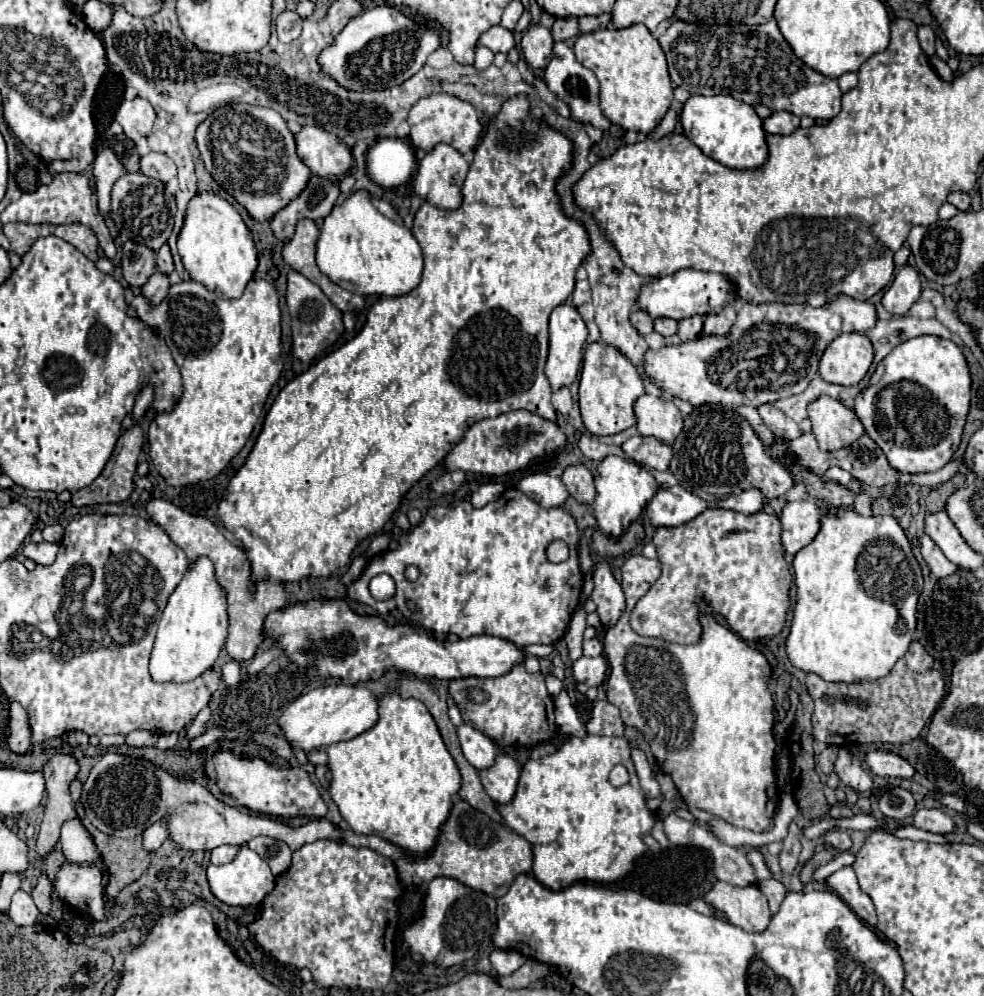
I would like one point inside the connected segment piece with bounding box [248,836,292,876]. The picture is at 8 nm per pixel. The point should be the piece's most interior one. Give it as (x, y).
(277, 855)

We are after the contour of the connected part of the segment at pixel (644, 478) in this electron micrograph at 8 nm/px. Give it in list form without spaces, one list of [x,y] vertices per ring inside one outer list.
[[[606,456],[598,466],[596,500],[592,504],[600,530],[606,536],[618,538],[630,526],[630,522],[642,516],[646,502],[656,494],[656,490],[658,490],[658,482],[644,466],[620,456]]]

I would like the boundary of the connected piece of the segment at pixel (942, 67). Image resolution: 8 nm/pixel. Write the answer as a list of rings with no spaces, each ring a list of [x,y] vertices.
[[[934,56],[934,58],[930,60],[930,62],[932,62],[932,66],[934,66],[934,70],[938,72],[938,76],[940,76],[942,80],[946,80],[946,82],[952,82],[952,80],[954,80],[954,74],[950,72],[950,68],[948,68],[948,64],[944,64],[944,62],[942,62],[942,60],[938,58],[938,56]]]

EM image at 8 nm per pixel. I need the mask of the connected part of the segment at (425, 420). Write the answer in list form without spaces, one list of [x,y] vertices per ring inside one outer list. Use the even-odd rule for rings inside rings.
[[[516,94],[514,98],[506,100],[500,112],[490,120],[480,144],[476,146],[474,160],[462,184],[460,208],[442,210],[430,202],[422,202],[420,210],[414,216],[412,234],[424,252],[424,272],[420,284],[402,296],[378,298],[366,314],[364,328],[350,342],[318,360],[310,370],[282,388],[270,412],[266,414],[254,450],[250,452],[242,470],[238,470],[236,476],[230,480],[224,500],[218,504],[218,516],[222,518],[224,528],[230,530],[244,544],[246,556],[252,564],[252,580],[270,576],[276,582],[294,582],[306,576],[330,576],[336,568],[348,566],[358,540],[384,528],[384,524],[398,508],[402,494],[408,492],[412,484],[420,480],[428,470],[442,462],[450,448],[454,448],[454,444],[464,438],[466,430],[474,422],[482,418],[494,418],[512,410],[528,410],[542,416],[544,420],[556,422],[556,410],[550,402],[552,390],[544,376],[544,364],[548,356],[548,318],[556,306],[566,304],[572,296],[576,270],[590,254],[590,238],[586,226],[564,214],[560,198],[556,194],[556,182],[572,168],[572,152],[574,144],[568,136],[554,130],[542,118],[536,120],[532,116],[526,94]]]

